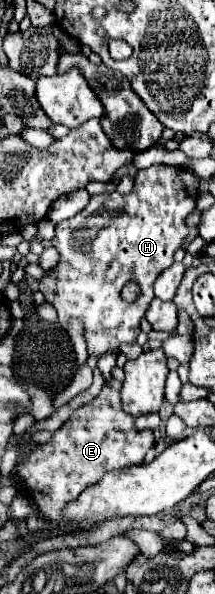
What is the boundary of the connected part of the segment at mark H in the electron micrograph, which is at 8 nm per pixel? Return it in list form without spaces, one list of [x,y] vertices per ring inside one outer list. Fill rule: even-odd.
[[[153,165],[143,169],[135,177],[135,187],[129,195],[121,193],[103,193],[93,195],[89,205],[75,217],[55,225],[55,237],[51,245],[59,251],[59,263],[51,273],[39,279],[39,291],[45,299],[55,305],[59,313],[59,323],[67,329],[69,319],[81,319],[85,331],[85,343],[89,355],[101,357],[105,353],[121,353],[123,343],[133,343],[141,333],[141,319],[151,303],[153,283],[163,269],[173,265],[173,255],[181,247],[189,229],[185,227],[185,217],[195,209],[199,179],[193,177],[187,169],[171,165]],[[127,281],[141,285],[141,295],[137,301],[127,303],[121,299],[121,289]]]

